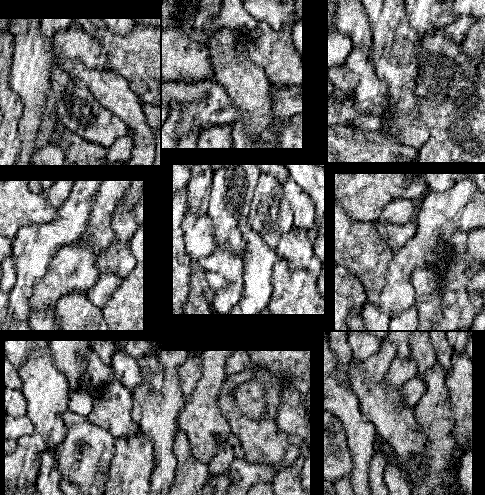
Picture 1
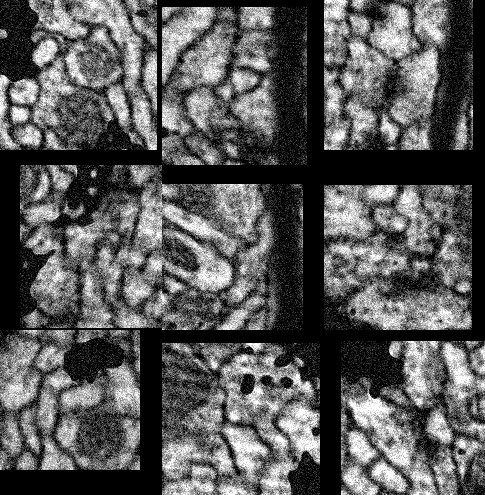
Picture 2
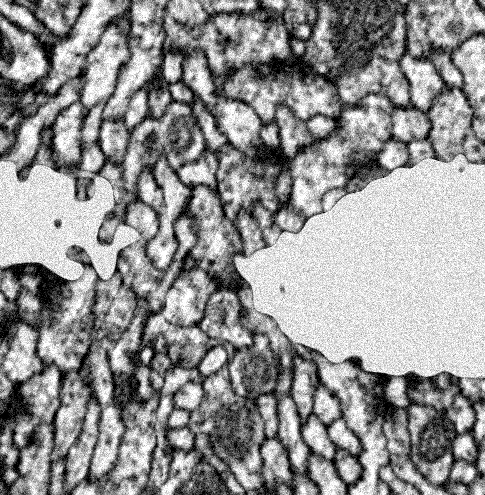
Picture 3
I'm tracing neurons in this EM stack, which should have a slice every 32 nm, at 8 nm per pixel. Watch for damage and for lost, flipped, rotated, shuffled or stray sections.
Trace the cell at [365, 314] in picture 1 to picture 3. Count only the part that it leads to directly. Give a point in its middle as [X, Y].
[284, 219]

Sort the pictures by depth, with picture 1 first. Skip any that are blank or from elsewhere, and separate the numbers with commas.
1, 2, 3

